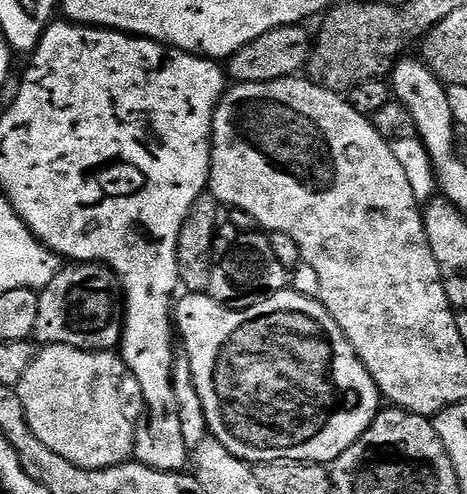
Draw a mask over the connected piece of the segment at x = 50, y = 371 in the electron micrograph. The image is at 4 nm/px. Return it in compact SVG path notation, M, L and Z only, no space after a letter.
M46 345L17 385L21 406L25 406L25 418L33 434L37 434L53 454L61 454L61 458L73 462L73 466L101 470L128 463L135 451L136 421L130 420L123 409L123 376L123 357L115 352L86 352L73 346Z

